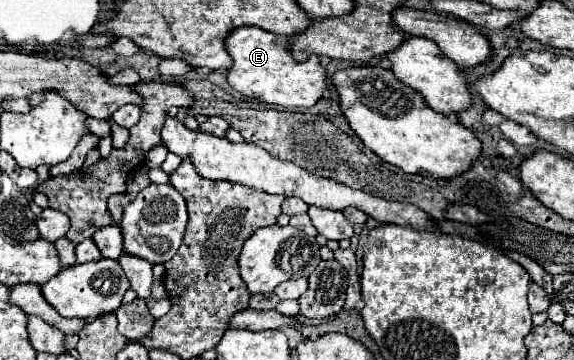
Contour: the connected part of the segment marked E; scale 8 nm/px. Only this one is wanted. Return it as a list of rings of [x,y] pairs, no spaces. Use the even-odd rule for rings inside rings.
[[[240,27],[226,39],[226,49],[234,59],[234,65],[228,69],[228,83],[246,97],[280,107],[312,107],[328,89],[322,59],[312,55],[306,63],[294,61],[290,57],[290,39],[286,35],[274,35],[260,27]]]

